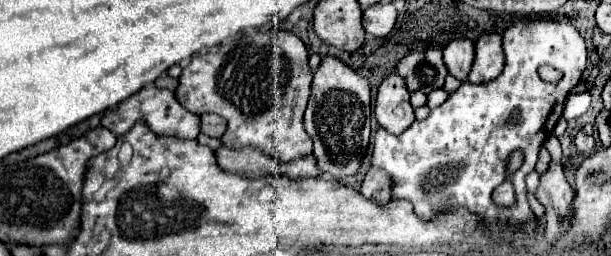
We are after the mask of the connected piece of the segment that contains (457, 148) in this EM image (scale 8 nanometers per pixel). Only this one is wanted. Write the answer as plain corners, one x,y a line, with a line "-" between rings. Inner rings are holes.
538,18
512,24
504,32
502,46
506,66
490,84
460,84
426,120
416,120
398,136
378,128
372,166
384,168
392,176
392,198
410,200
422,220
430,220
436,210
464,206
484,216
490,234
494,232
506,238
506,232
512,232
514,226
532,218
524,178
534,170
540,146
562,116
568,92
582,80
586,70
586,40
568,22
-
542,64
560,70
564,74
562,80
554,84
544,82
538,74
-
514,150
524,152
522,166
510,178
518,198
512,206
500,208
492,200
492,192
506,180
508,160
-
496,222
500,222
502,228
498,228

